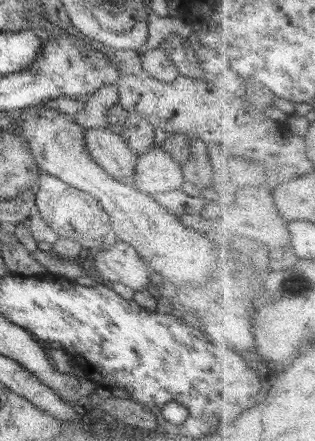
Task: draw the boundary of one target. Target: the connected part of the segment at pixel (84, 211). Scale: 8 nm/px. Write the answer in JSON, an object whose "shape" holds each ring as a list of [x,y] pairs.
{"shape":[[[44,170],[39,173],[38,192],[34,199],[37,214],[46,221],[48,228],[54,231],[59,238],[69,238],[78,242],[84,248],[83,255],[112,248],[112,245],[118,241],[111,226],[112,218],[106,213],[97,198],[64,183],[60,178]]]}

